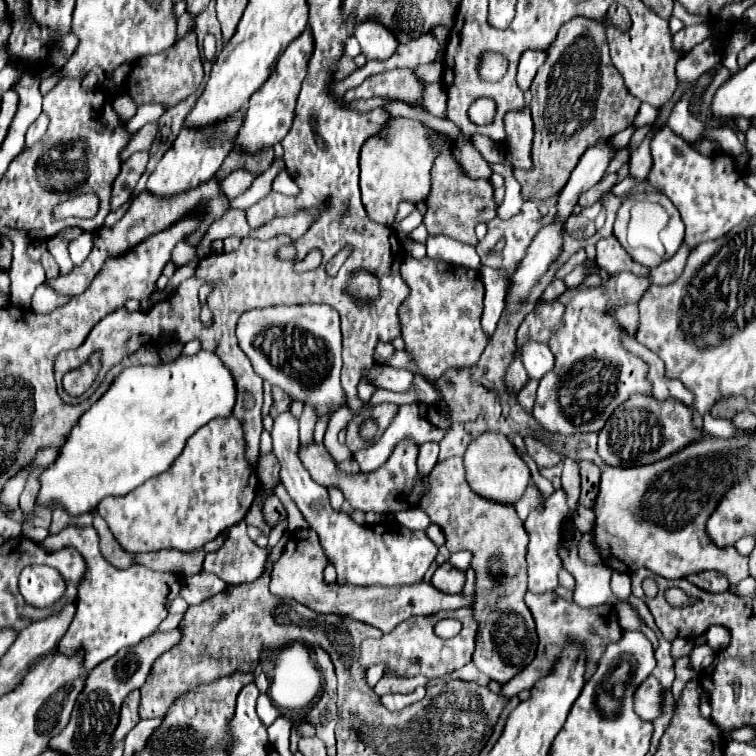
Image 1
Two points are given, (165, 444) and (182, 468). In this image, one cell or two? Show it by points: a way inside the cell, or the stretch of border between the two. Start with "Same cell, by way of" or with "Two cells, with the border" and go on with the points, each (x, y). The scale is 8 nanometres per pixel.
Two cells, with the border (132, 492), (138, 486), (151, 481), (152, 478), (167, 473), (176, 461), (176, 458), (183, 454), (186, 442), (202, 426), (208, 425), (214, 418)

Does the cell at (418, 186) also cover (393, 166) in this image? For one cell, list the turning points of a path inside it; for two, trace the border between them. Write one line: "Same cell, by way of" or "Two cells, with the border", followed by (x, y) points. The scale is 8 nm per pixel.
Same cell, by way of (403, 181)

